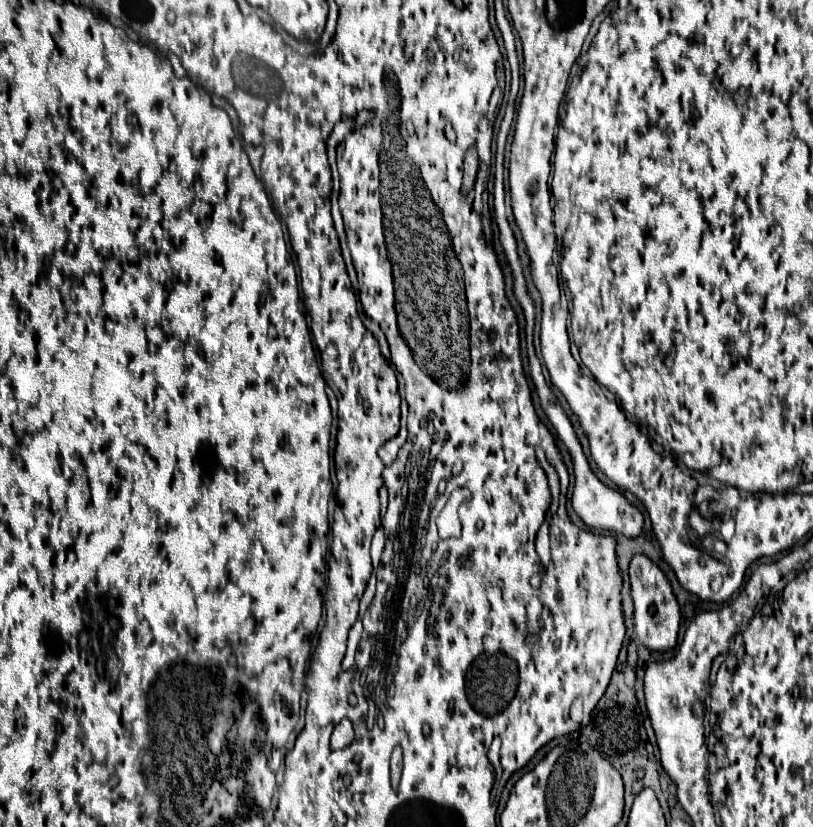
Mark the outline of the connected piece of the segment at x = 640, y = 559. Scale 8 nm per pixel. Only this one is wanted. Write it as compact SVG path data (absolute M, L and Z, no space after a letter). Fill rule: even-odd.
M636 555L630 563L630 585L634 599L634 629L642 645L650 651L660 651L660 653L674 649L678 643L680 607L664 573L646 555Z

